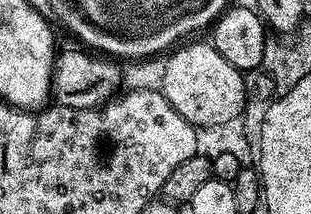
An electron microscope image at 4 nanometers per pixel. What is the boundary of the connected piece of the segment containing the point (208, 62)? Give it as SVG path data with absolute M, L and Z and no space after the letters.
M213 42L190 43L182 47L170 60L163 62L164 79L162 95L180 113L184 121L199 129L222 127L243 114L245 105L245 81L243 72L238 71L220 53L216 53Z

